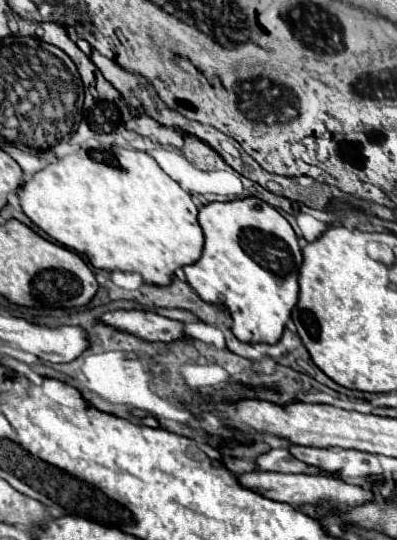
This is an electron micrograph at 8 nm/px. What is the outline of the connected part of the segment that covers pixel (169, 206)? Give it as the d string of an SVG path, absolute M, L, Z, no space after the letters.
M118 145L100 147L98 151L80 149L78 153L66 155L34 173L16 193L22 211L34 225L48 233L56 243L82 253L98 269L136 271L146 283L168 285L178 267L196 263L202 255L204 235L196 219L198 207L190 193L166 175L146 151L122 149Z

